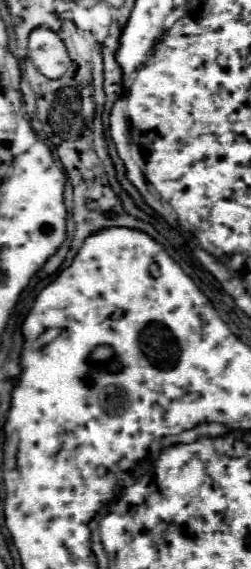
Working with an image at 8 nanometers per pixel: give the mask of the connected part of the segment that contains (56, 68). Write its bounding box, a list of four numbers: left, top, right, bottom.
[29,27,71,79]

